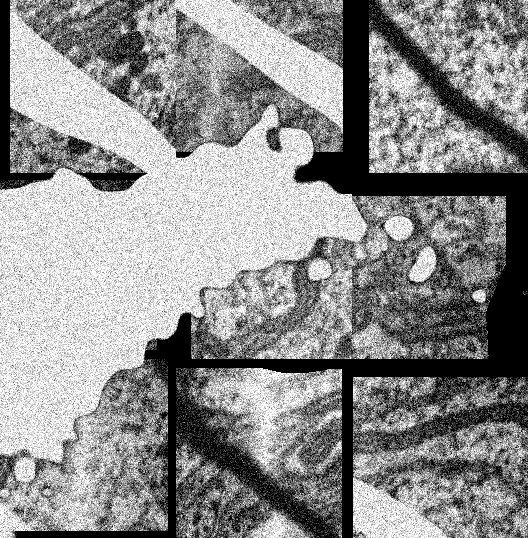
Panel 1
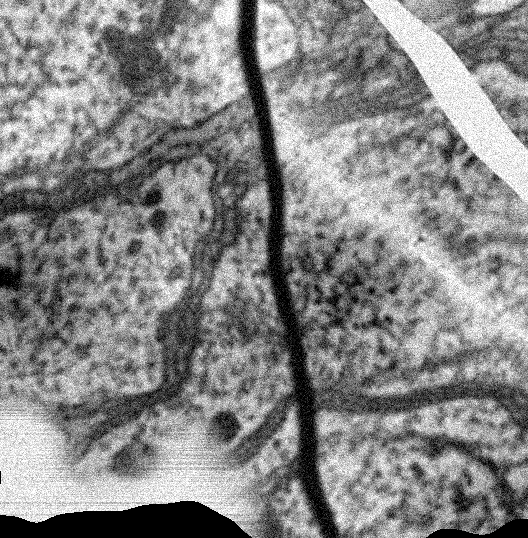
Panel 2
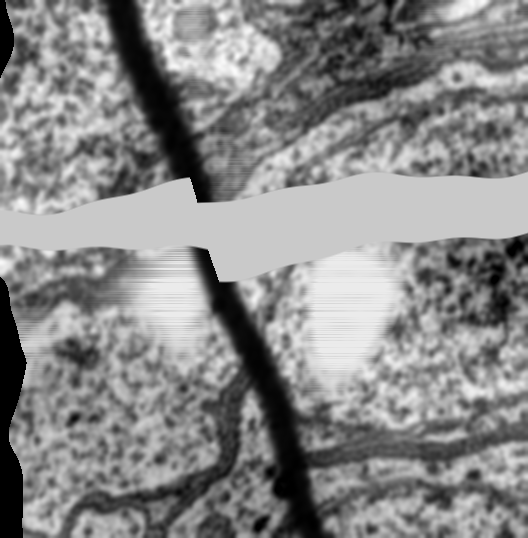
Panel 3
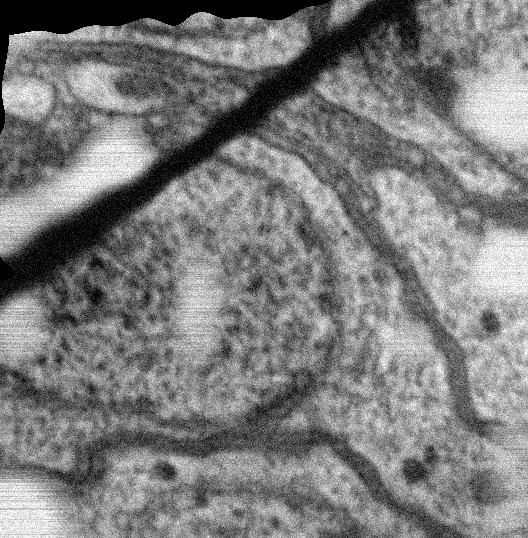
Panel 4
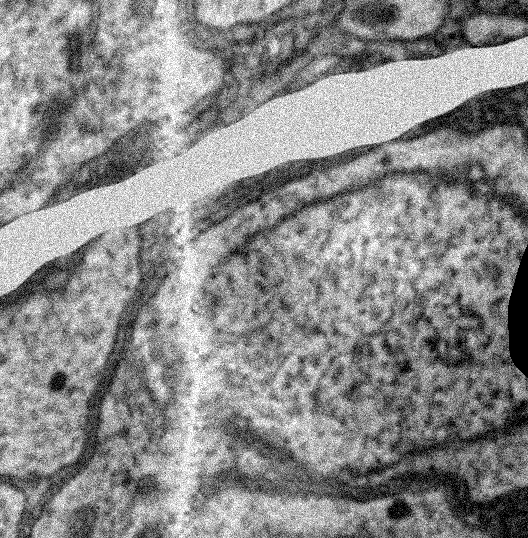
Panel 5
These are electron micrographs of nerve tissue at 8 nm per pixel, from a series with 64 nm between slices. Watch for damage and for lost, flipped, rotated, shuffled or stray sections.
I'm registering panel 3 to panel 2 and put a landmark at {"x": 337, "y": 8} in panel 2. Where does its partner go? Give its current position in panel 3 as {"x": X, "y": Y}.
{"x": 316, "y": 12}

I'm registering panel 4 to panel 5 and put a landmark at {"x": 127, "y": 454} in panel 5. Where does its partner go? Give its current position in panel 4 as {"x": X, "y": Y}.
{"x": 428, "y": 430}

